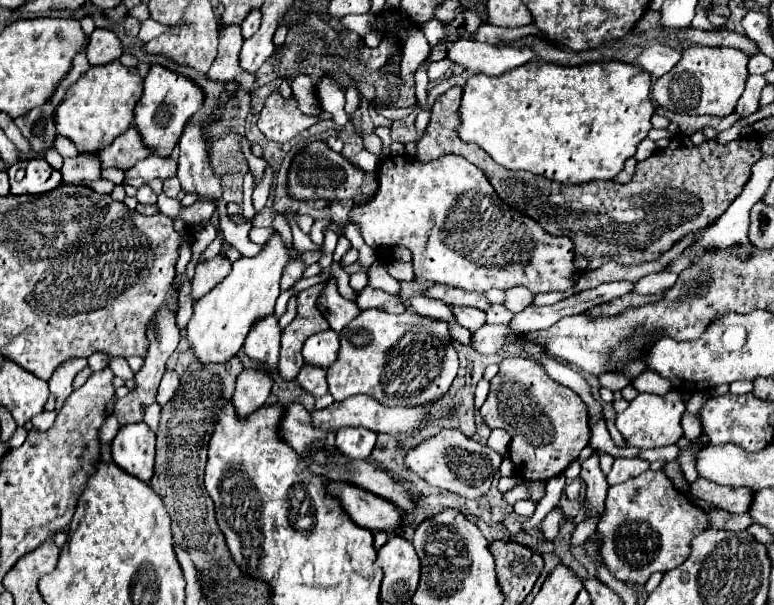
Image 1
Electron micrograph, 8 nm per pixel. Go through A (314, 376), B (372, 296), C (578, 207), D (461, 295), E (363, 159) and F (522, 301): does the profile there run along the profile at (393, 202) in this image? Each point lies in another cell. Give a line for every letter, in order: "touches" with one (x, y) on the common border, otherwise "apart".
A: apart
B: apart
C: touches (506, 202)
D: touches (457, 287)
E: touches (377, 165)
F: touches (522, 286)

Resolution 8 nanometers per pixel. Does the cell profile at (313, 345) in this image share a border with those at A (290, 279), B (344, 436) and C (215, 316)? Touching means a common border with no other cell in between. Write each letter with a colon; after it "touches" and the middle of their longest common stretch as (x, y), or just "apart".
A: apart
B: apart
C: apart

